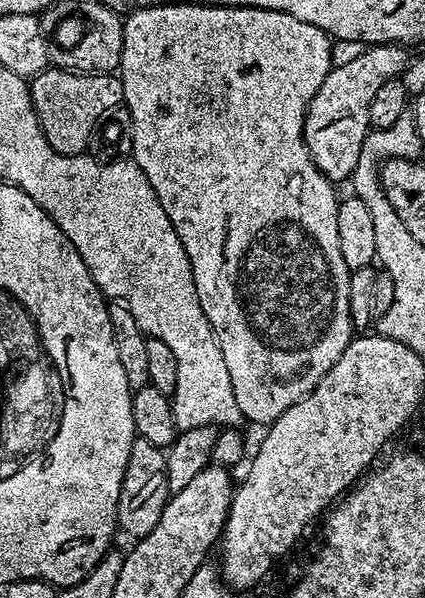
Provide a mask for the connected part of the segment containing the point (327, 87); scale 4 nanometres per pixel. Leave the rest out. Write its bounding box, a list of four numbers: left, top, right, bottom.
[303,46,404,182]

